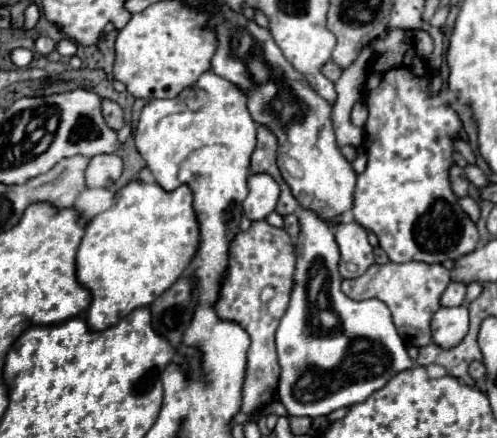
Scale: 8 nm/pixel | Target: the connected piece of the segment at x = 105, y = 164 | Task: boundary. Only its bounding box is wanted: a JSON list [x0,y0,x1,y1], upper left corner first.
[85,155,123,187]

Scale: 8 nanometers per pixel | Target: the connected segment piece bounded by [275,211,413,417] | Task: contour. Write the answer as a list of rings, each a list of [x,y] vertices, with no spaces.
[[[311,211],[301,213],[301,233],[297,241],[297,269],[295,269],[295,289],[291,293],[291,303],[281,323],[277,327],[275,345],[277,357],[281,365],[279,379],[279,401],[285,405],[289,415],[305,415],[305,417],[321,417],[329,415],[341,407],[355,405],[365,401],[375,389],[381,389],[391,377],[409,369],[413,365],[407,355],[405,343],[399,337],[391,313],[387,305],[379,299],[353,301],[345,293],[341,293],[341,275],[339,275],[339,247],[335,241],[335,233],[329,223],[317,217]]]

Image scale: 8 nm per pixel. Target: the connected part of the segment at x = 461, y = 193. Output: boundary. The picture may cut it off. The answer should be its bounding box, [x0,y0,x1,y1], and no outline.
[451,165,469,197]

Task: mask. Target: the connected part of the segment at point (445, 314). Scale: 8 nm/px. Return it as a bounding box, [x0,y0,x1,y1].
[431,305,469,347]

